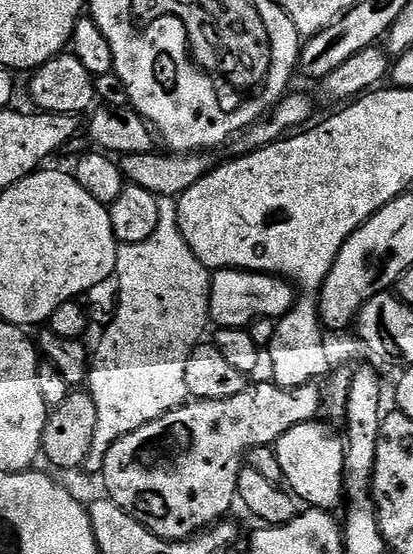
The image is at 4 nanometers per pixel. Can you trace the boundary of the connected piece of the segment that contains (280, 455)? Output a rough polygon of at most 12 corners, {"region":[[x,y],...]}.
{"region":[[321,420],[274,445],[285,486],[313,510],[344,501],[345,440]]}

